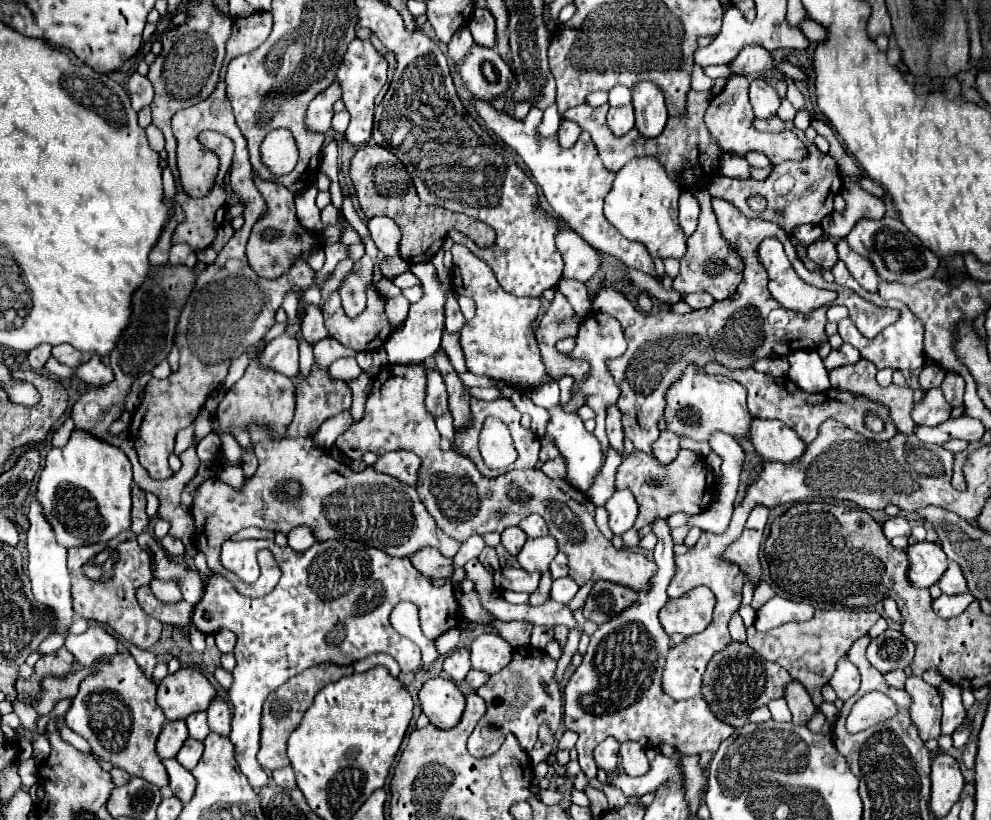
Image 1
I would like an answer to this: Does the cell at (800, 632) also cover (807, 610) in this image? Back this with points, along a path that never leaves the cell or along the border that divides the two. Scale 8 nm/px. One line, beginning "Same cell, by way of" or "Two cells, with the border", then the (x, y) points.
Two cells, with the border (754, 624), (757, 631), (770, 631), (787, 623), (807, 622), (814, 617), (816, 610)

